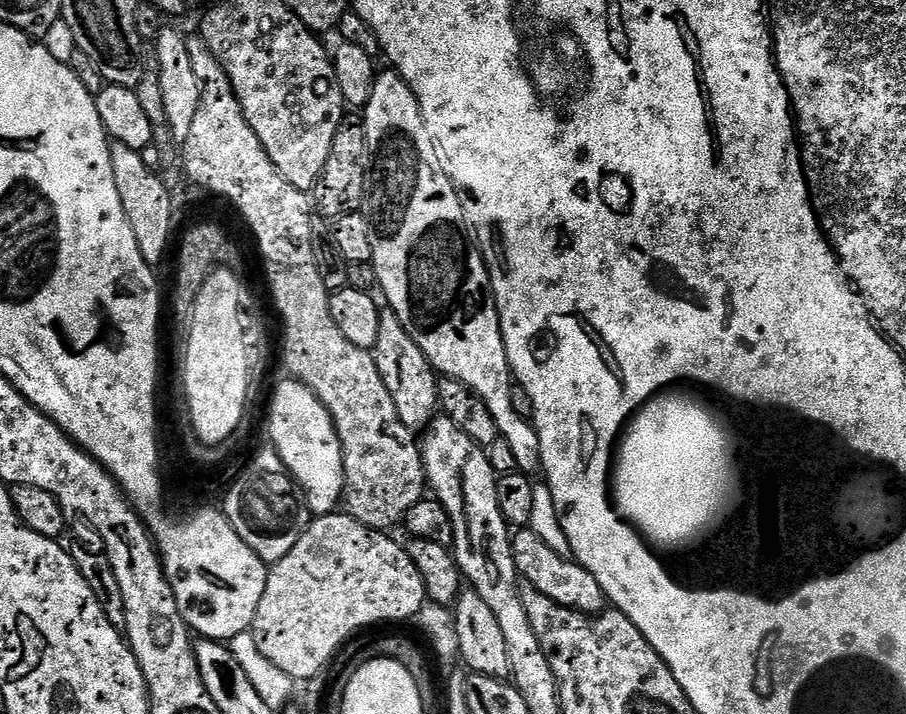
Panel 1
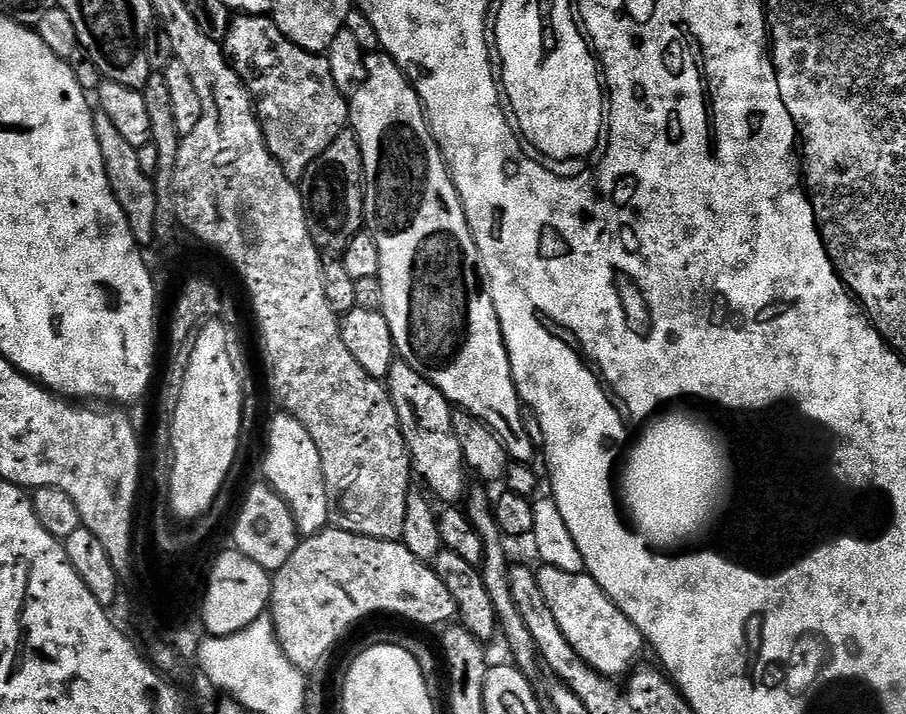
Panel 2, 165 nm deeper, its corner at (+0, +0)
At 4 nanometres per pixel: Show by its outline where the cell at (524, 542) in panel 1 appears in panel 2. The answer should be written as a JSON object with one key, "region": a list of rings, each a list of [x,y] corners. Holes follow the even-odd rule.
{"region":[[[545,564],[536,572],[536,581],[538,590],[542,590],[542,598],[550,610],[550,614],[554,614],[554,622],[558,622],[558,630],[562,630],[562,634],[566,634],[566,642],[570,642],[570,646],[574,646],[578,658],[586,661],[601,676],[609,678],[624,678],[633,671],[640,651],[645,651],[646,648],[644,635],[638,630],[638,626],[634,626],[634,622],[630,622],[630,618],[626,618],[626,614],[622,614],[622,610],[618,610],[618,606],[604,593],[602,586],[598,586],[598,582],[594,582],[592,576],[585,571],[570,574],[566,570],[558,570],[554,566]]]}

